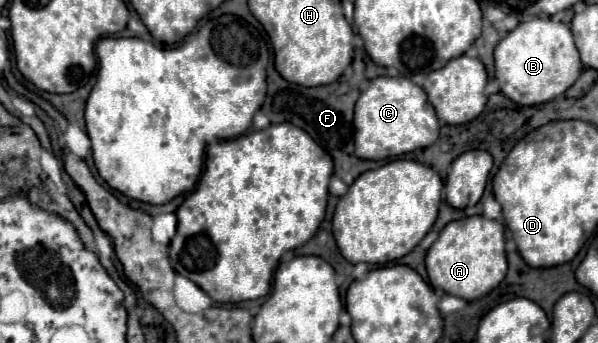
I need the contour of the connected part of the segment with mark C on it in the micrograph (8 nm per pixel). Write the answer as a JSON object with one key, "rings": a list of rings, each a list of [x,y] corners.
{"rings":[[[376,77],[358,97],[354,111],[354,143],[360,159],[382,161],[430,147],[440,135],[438,117],[422,87],[406,77]]]}

